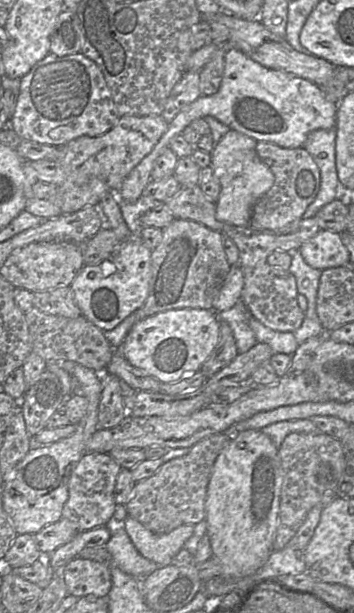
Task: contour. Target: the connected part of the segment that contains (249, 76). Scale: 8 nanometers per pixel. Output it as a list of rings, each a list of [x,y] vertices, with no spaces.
[[[231,49],[225,54],[225,70],[219,91],[211,96],[201,96],[177,114],[153,150],[124,180],[117,194],[121,195],[123,202],[137,201],[152,181],[151,174],[159,156],[170,147],[175,137],[182,135],[184,129],[197,119],[212,116],[257,142],[274,143],[283,148],[298,148],[303,147],[312,131],[336,127],[337,112],[338,104],[328,100],[322,89],[311,81],[266,68],[240,50]]]

